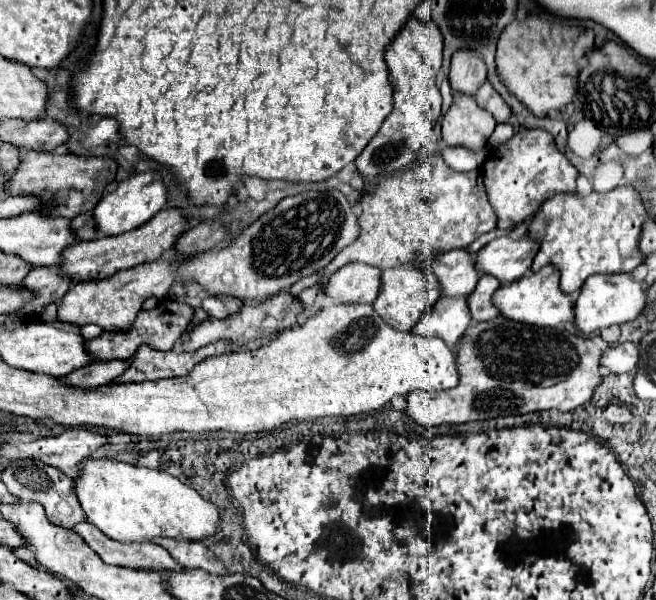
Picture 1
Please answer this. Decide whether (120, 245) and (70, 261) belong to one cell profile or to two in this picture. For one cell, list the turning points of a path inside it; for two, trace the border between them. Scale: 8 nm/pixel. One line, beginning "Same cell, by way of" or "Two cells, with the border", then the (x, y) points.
Same cell, by way of (107, 243)

